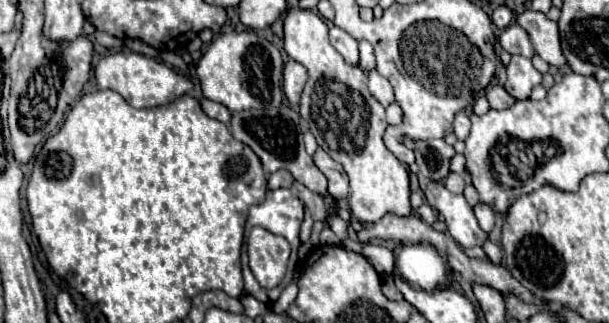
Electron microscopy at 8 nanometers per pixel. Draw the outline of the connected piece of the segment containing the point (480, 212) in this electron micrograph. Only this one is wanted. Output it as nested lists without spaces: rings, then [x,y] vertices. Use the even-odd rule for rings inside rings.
[[[477,204],[477,206],[475,206],[475,216],[477,216],[477,222],[479,222],[481,230],[483,230],[483,232],[491,232],[491,228],[493,228],[493,224],[495,224],[495,214],[493,214],[493,210],[491,210],[489,206],[485,206],[485,204]]]

